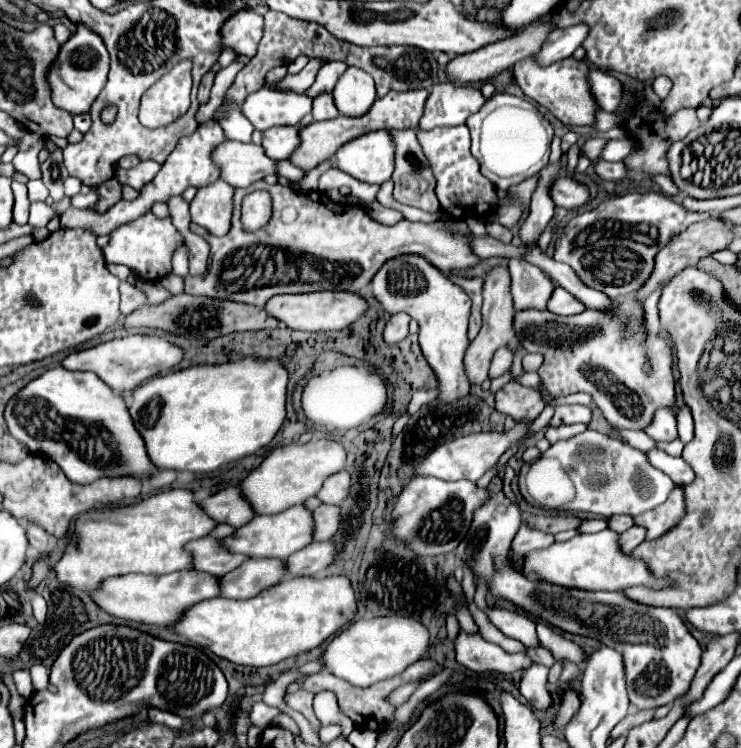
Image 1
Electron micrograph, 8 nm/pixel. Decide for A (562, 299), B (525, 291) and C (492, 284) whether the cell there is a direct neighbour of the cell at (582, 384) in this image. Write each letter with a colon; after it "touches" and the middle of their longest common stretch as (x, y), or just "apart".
A: touches (565, 315)
B: touches (531, 308)
C: touches (513, 326)

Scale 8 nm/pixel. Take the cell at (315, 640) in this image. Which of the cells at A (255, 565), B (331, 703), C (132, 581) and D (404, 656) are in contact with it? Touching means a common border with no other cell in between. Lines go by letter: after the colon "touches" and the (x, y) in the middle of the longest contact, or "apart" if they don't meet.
A: touches (254, 595)
B: apart
C: touches (193, 604)
D: touches (346, 626)

